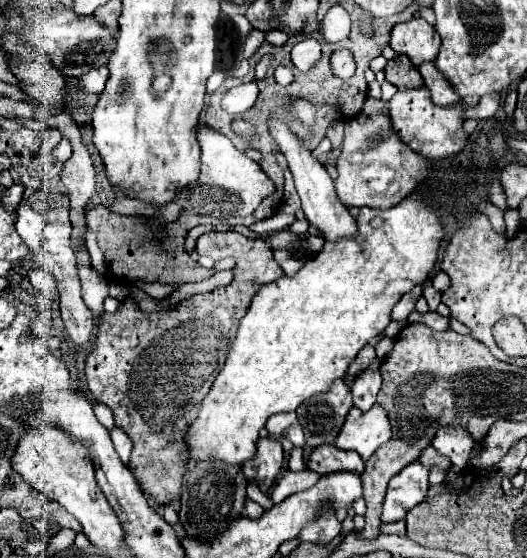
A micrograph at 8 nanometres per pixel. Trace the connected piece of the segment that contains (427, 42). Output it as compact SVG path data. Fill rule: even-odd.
M412 17L406 23L398 23L392 29L390 47L398 55L410 57L412 65L418 67L424 61L434 61L440 51L440 35L422 17Z

